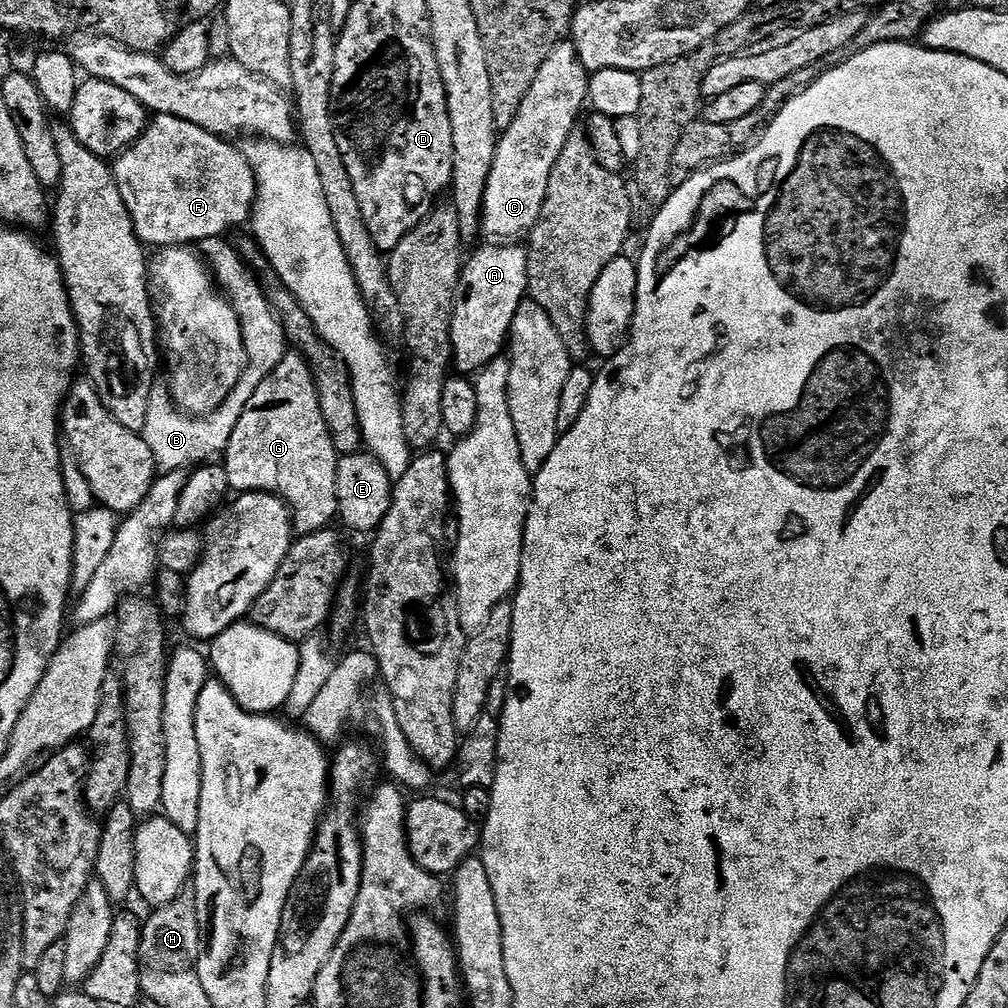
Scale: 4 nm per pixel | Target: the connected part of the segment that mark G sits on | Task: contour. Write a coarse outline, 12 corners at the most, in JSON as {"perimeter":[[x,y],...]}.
{"perimeter":[[287,354],[222,453],[229,489],[318,530],[337,456],[312,368]]}

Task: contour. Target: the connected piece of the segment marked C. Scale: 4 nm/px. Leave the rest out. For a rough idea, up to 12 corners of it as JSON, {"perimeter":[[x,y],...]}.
{"perimeter":[[562,42],[496,142],[480,215],[489,241],[527,237],[586,108]]}

